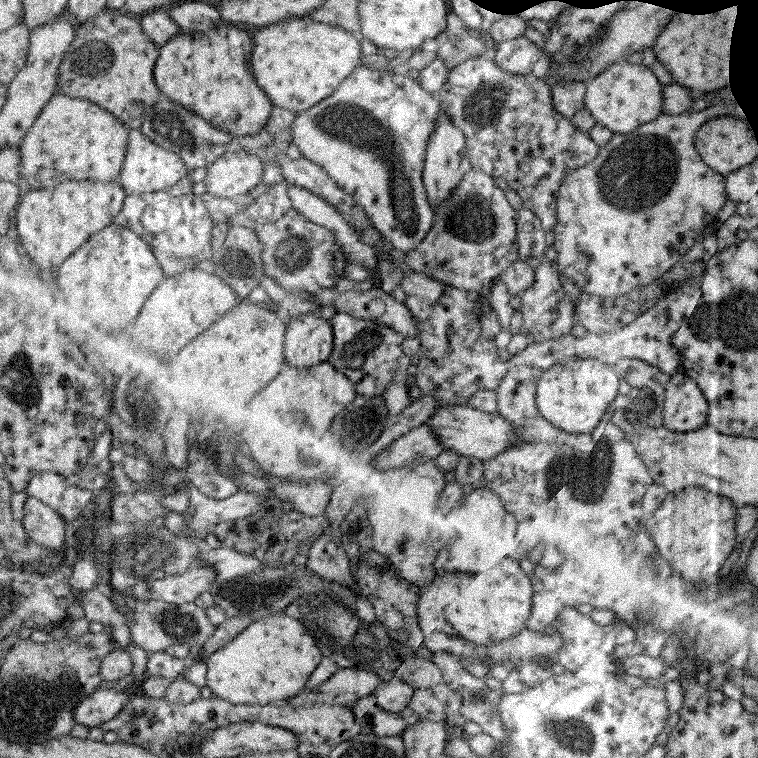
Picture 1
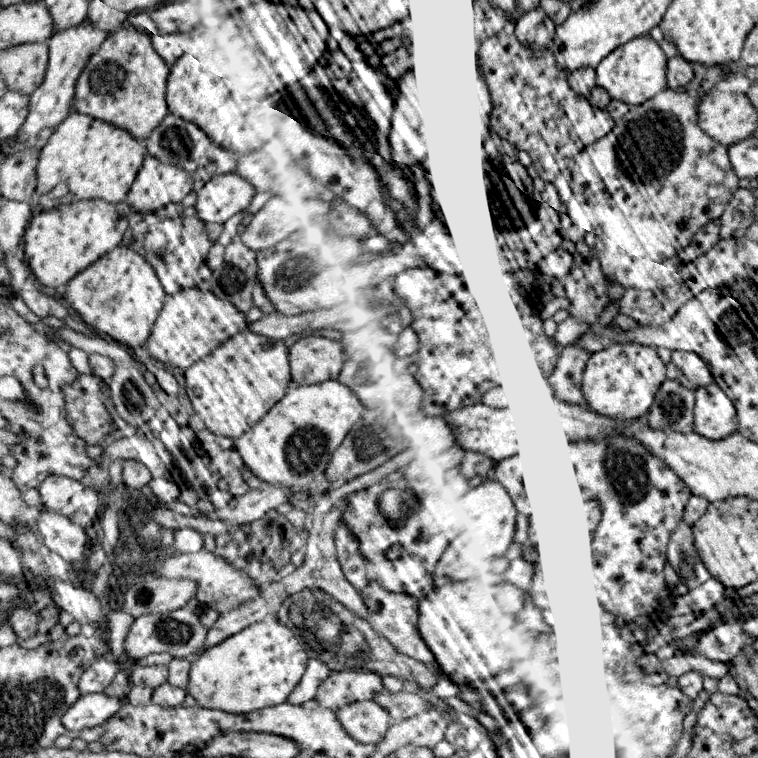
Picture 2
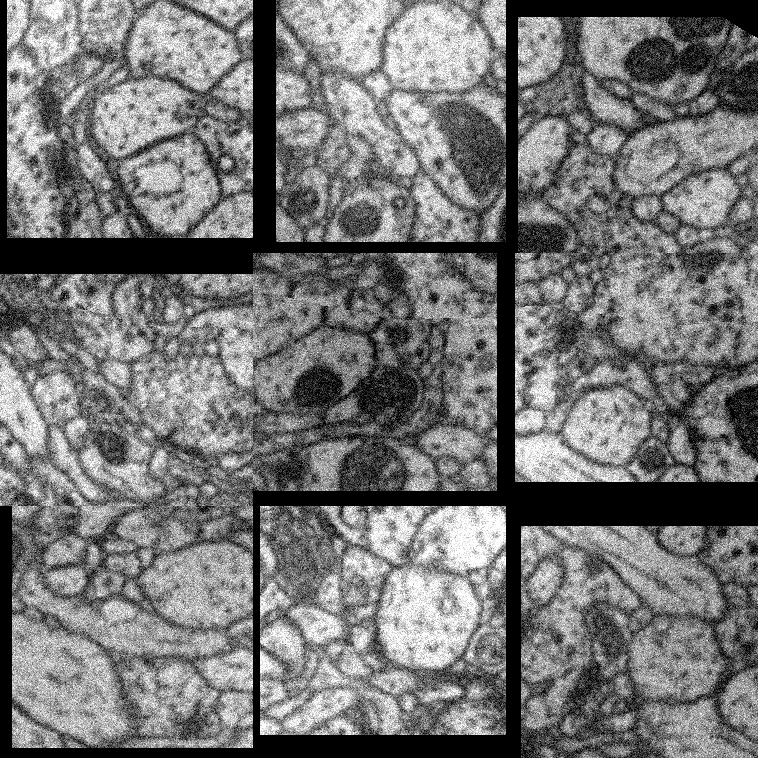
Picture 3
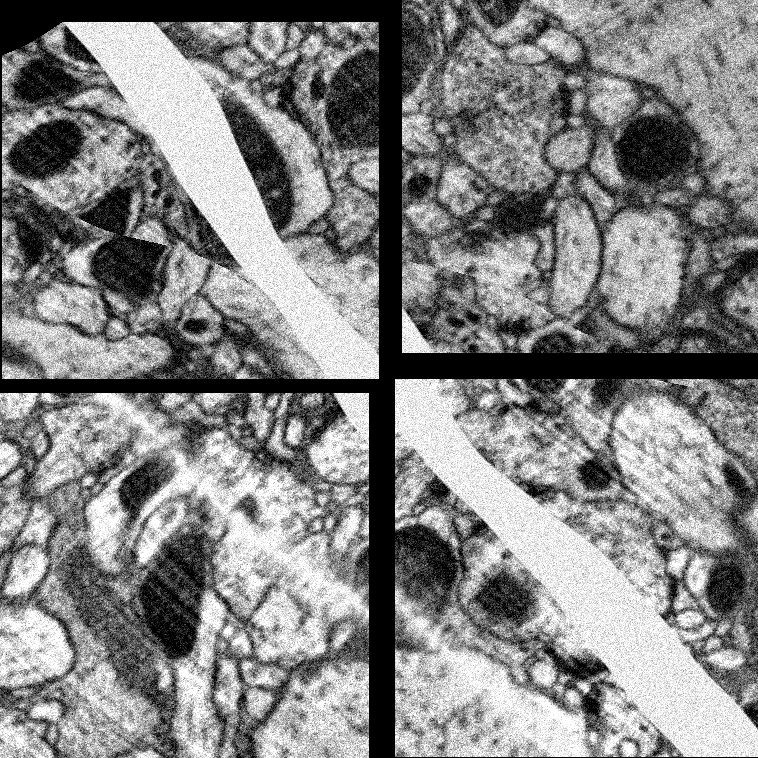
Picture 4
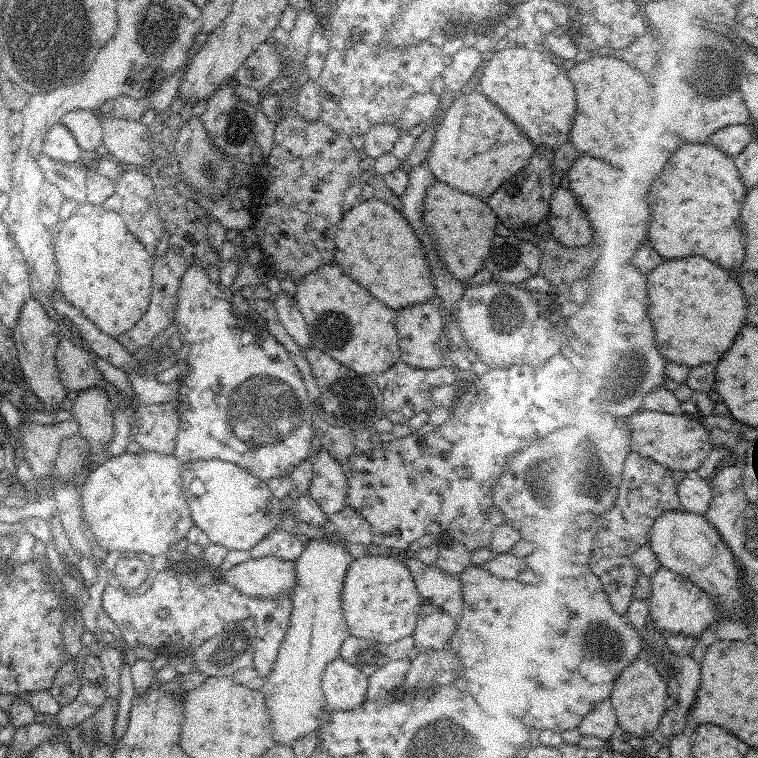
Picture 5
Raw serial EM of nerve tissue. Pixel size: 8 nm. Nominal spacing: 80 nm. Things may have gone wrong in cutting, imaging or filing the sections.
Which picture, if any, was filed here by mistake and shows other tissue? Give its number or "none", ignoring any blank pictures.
4

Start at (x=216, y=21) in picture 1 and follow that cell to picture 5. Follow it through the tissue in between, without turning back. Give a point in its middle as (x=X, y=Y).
(x=754, y=169)

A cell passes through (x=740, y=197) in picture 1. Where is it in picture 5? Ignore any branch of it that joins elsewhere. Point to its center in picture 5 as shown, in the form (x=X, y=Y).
(x=599, y=722)

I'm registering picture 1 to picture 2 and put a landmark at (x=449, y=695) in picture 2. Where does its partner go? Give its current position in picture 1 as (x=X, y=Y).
(x=467, y=668)

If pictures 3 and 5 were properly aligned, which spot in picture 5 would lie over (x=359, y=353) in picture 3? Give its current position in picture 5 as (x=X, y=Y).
(x=378, y=358)

